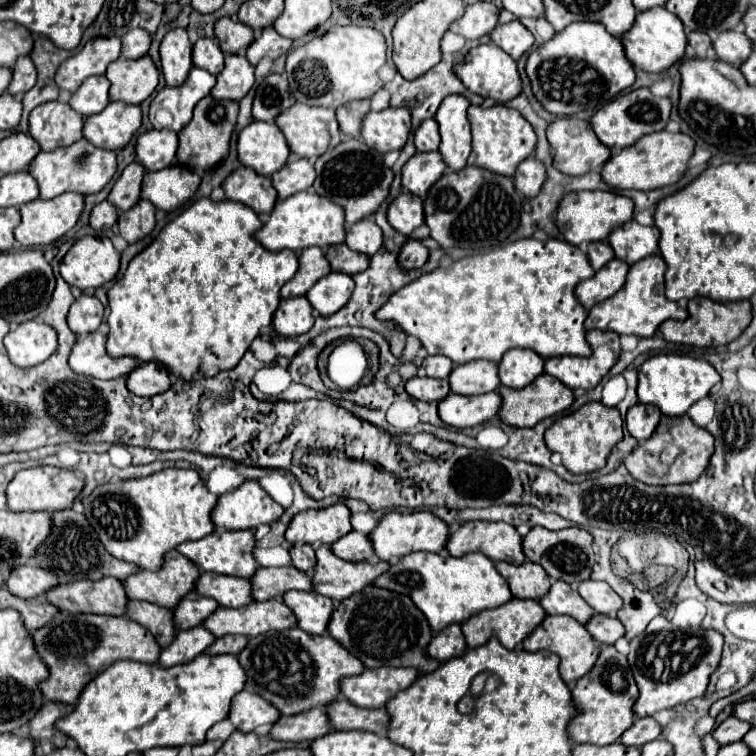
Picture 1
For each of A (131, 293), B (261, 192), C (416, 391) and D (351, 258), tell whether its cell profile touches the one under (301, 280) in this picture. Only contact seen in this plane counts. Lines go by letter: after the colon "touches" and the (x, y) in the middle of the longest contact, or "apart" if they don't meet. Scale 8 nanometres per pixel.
A: touches (292, 278)
B: apart
C: apart
D: touches (328, 261)

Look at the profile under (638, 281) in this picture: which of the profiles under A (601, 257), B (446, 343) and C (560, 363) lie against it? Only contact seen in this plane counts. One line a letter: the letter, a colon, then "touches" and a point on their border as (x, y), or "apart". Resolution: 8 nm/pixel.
A: apart
B: touches (584, 321)
C: touches (605, 330)

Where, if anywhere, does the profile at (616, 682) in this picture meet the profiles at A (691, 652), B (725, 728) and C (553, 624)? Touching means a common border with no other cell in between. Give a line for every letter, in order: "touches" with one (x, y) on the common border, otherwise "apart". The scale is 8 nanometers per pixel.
A: touches (635, 684)
B: apart
C: touches (590, 668)

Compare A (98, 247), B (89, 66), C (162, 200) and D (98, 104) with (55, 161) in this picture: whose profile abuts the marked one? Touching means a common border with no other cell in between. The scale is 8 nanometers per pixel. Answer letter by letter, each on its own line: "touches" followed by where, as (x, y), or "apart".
A: apart
B: apart
C: apart
D: apart

